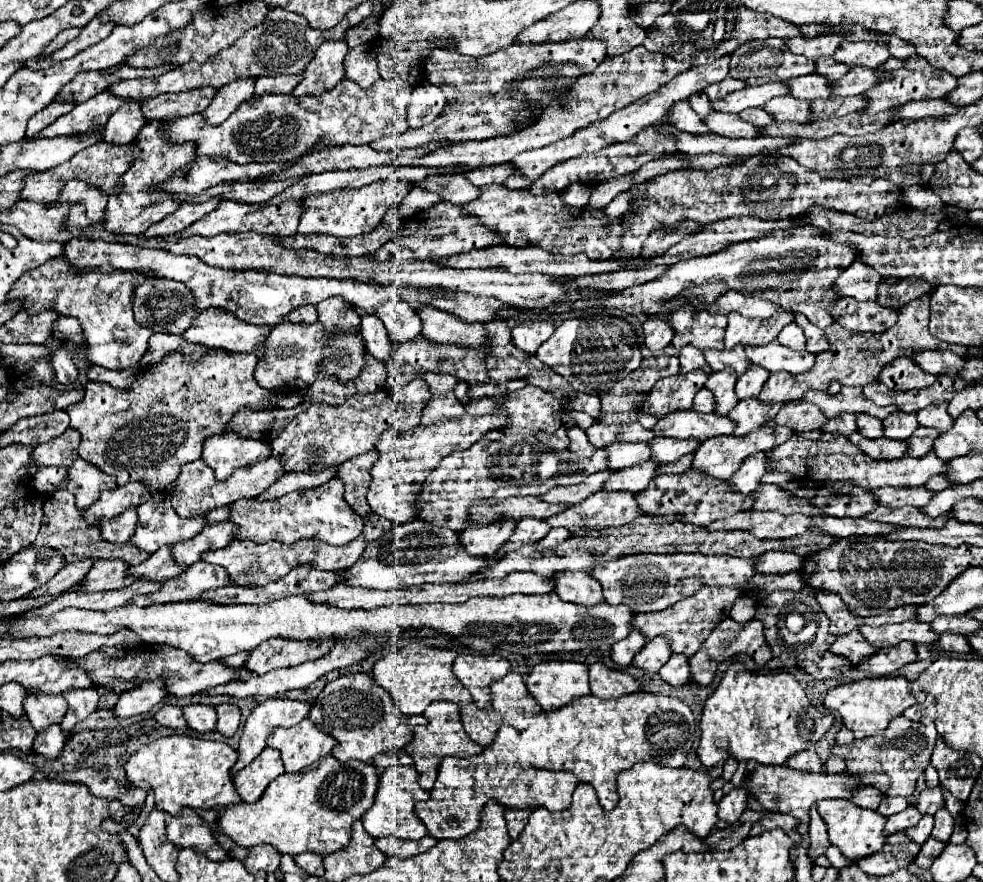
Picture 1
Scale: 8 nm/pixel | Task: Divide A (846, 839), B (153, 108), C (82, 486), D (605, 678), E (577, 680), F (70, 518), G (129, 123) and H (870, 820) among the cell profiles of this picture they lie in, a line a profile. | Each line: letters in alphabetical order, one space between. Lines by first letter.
A H
B
C
D
E
F
G

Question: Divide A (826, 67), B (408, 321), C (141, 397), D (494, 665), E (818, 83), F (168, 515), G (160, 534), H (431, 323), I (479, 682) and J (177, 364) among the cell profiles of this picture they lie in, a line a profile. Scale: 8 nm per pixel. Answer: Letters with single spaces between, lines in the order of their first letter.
A
B
C J
D I
E
F G
H

